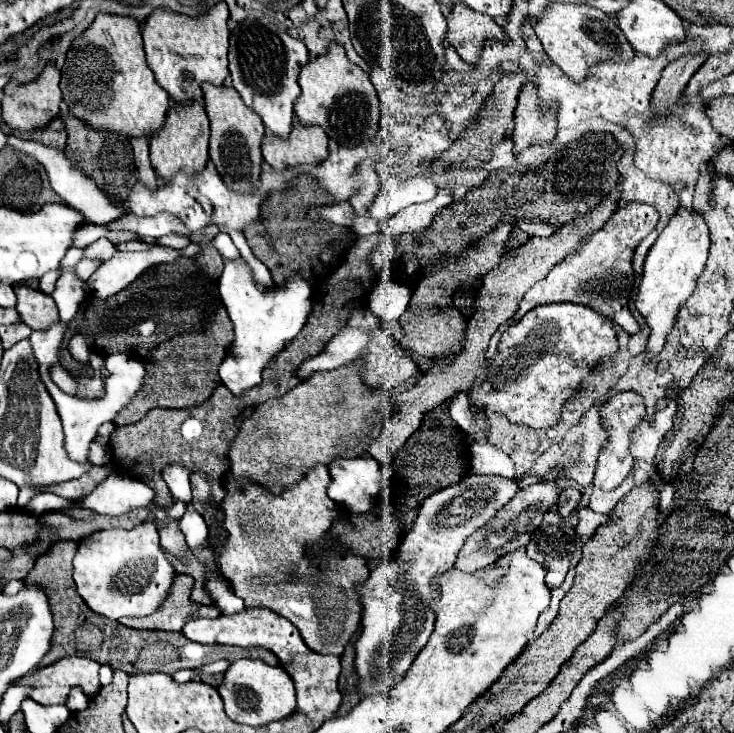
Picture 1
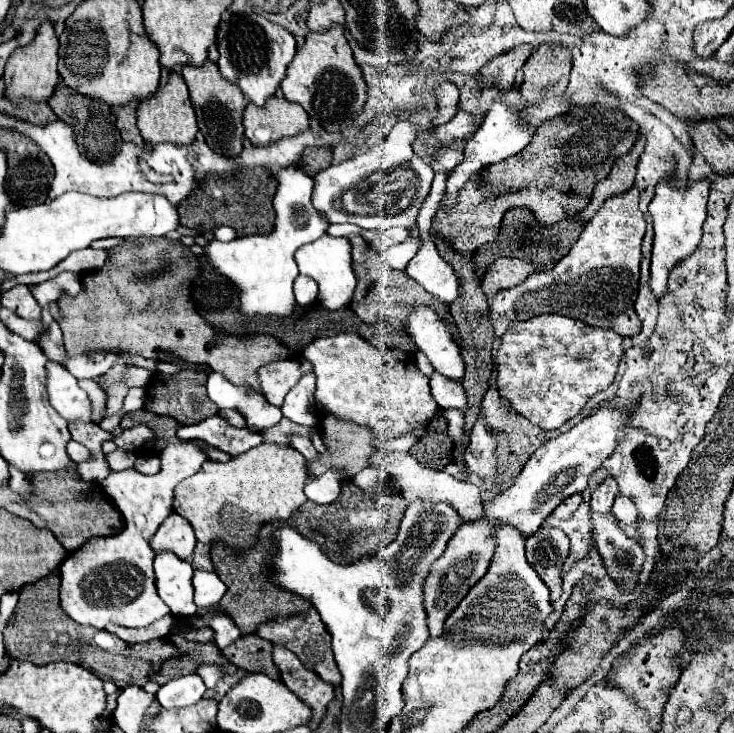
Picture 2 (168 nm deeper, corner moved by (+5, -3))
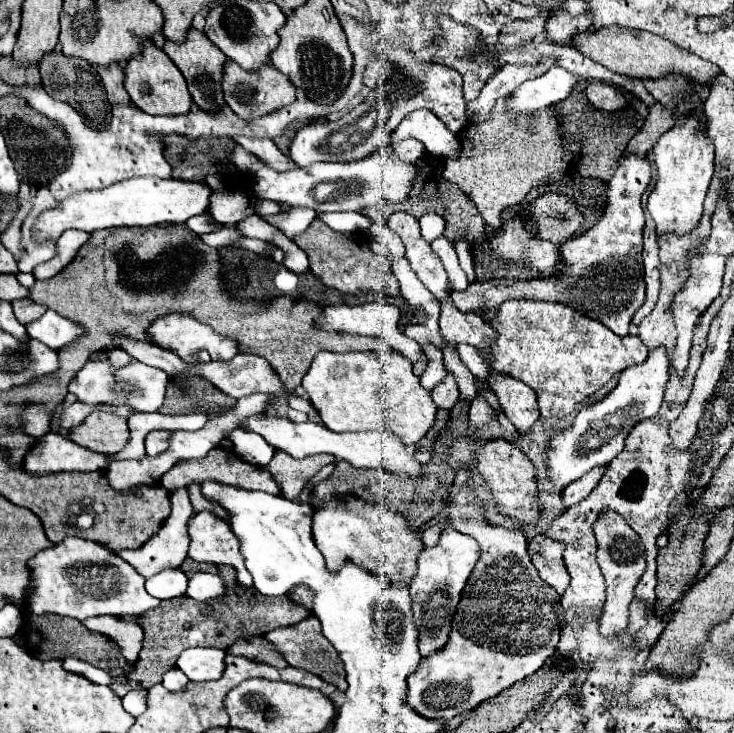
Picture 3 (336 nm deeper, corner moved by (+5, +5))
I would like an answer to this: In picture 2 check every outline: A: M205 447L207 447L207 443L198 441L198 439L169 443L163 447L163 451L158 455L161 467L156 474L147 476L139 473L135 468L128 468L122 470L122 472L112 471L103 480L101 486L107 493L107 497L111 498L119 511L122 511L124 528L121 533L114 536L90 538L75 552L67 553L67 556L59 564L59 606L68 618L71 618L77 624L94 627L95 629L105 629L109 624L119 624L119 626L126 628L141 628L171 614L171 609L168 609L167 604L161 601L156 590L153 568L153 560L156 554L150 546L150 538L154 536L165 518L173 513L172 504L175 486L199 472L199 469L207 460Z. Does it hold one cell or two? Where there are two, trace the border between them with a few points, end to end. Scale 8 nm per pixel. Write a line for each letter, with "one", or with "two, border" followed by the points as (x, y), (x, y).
A: one

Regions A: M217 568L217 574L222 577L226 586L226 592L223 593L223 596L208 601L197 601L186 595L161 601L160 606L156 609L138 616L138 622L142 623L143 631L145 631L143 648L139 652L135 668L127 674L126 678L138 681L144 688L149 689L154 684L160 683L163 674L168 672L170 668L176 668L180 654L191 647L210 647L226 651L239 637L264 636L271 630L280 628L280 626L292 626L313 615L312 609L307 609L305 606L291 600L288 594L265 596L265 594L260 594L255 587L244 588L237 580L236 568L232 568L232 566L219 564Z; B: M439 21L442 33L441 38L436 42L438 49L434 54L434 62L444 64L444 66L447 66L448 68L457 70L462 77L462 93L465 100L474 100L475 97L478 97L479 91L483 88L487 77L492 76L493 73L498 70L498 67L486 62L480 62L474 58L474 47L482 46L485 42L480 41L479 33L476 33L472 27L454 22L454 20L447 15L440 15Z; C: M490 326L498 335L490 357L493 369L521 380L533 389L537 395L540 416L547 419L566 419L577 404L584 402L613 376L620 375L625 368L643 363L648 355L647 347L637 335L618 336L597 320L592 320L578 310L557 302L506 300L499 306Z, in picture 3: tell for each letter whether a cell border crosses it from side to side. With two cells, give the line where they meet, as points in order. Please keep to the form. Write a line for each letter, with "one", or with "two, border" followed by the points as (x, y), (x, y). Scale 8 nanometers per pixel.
A: one
B: one
C: one

